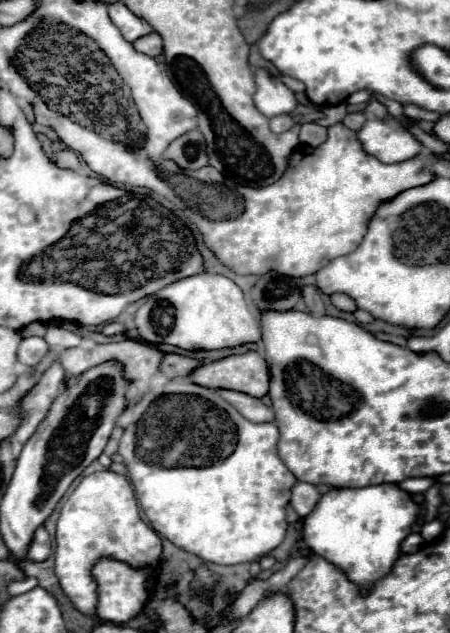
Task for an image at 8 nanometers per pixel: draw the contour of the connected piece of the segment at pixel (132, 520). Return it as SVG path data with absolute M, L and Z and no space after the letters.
M111 470L93 472L81 478L77 488L61 506L55 544L55 574L61 588L75 608L89 616L95 616L97 606L97 582L91 576L91 568L99 558L115 558L133 568L161 562L161 540L139 518L131 484L125 476Z

